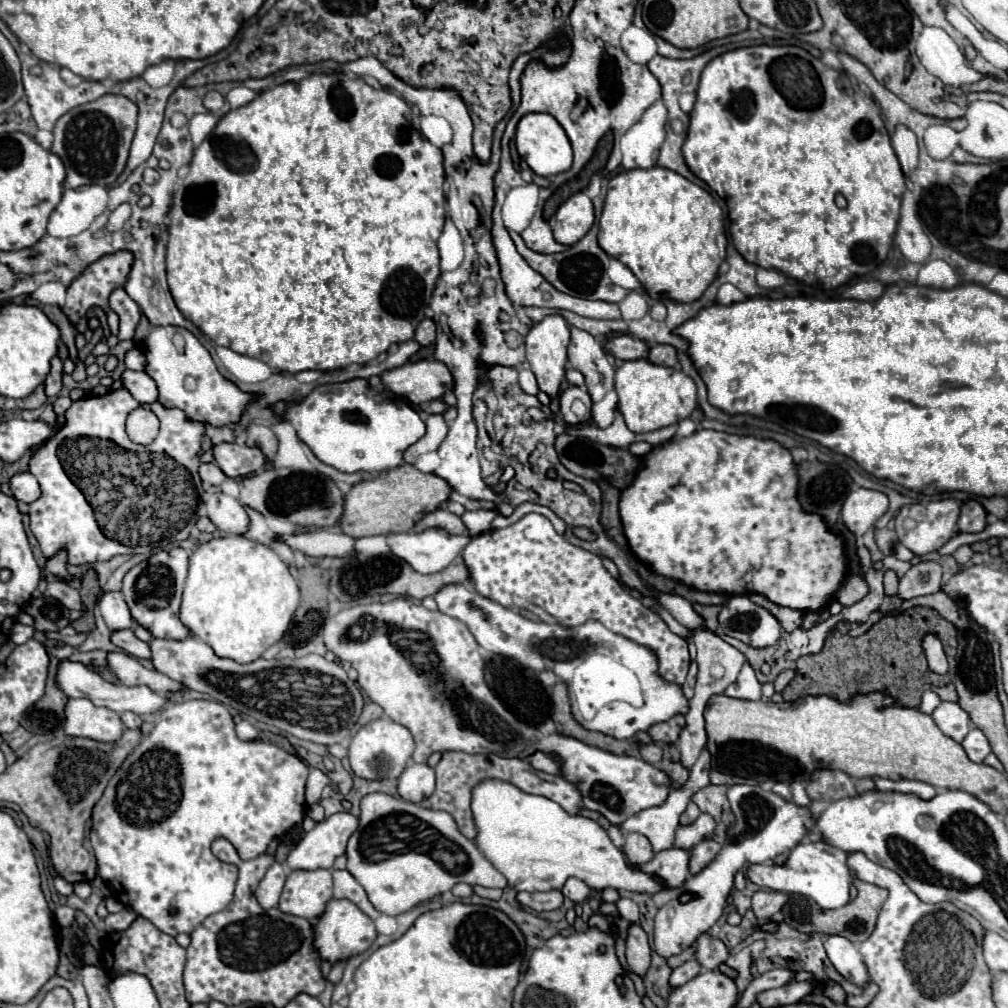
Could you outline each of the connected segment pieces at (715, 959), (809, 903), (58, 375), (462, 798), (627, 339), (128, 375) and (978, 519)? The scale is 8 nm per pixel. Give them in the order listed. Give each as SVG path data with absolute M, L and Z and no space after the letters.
M702 934L702 936L698 938L696 956L698 956L698 962L700 962L706 970L714 970L714 968L718 968L722 962L728 960L728 948L726 948L724 942L720 942L718 938L712 938L710 934Z
M856 878L856 886L858 886L858 896L850 904L846 904L838 910L822 910L822 908L818 908L818 904L814 900L794 894L794 896L790 896L790 900L782 908L782 920L788 926L796 928L798 932L808 932L808 934L818 932L818 934L826 934L826 936L838 934L838 936L848 938L854 944L860 944L874 932L876 918L878 918L878 912L884 904L886 896L888 896L888 890L880 888L880 886L874 886L874 884L866 884L858 878Z
M54 356L54 360L50 362L50 372L44 380L44 390L48 398L56 398L62 390L62 360L58 356Z
M442 752L440 762L436 764L436 790L432 796L428 796L426 800L420 802L422 808L430 808L430 810L444 810L448 814L452 814L452 818L456 820L460 832L468 838L474 840L476 838L476 828L474 828L474 816L470 812L470 800L472 800L472 788L474 784L480 784L482 780L502 780L502 782L510 782L516 788L528 792L528 794L536 794L536 796L546 796L552 798L556 804L560 804L566 812L570 812L572 816L578 814L584 806L582 806L582 794L578 792L578 788L574 784L570 784L568 780L564 780L562 776L552 776L552 774L544 774L538 772L530 766L530 762L520 760L520 758L502 758L502 756L494 756L494 754L466 754L466 752Z
M626 334L608 340L608 350L620 360L648 358L648 352L650 352L650 348L644 340L638 340L634 336L626 336Z
M124 370L120 376L122 386L142 404L152 404L158 398L156 382L146 374L146 372L134 372L134 370Z
M968 500L962 504L962 512L958 518L960 532L982 532L986 526L986 510L976 500Z

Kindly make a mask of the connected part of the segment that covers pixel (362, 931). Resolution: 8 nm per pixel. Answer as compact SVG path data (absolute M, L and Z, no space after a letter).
M346 898L328 900L324 912L318 916L318 922L312 924L312 928L314 928L312 948L314 948L314 952L318 952L320 960L328 960L330 964L344 962L352 956L358 956L358 954L366 952L378 936L374 922L354 902L350 902Z

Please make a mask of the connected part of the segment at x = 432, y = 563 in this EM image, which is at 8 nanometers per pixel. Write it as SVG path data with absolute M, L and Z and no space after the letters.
M430 528L420 534L386 534L384 538L390 552L396 558L406 560L420 574L444 570L470 542L468 534L452 536L442 528Z

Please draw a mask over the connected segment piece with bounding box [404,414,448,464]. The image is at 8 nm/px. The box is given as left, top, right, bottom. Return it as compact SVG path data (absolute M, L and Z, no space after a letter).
M430 414L426 418L426 434L404 452L404 462L414 464L418 454L438 450L438 446L446 438L446 432L448 432L448 422L444 420L444 416L442 414Z

